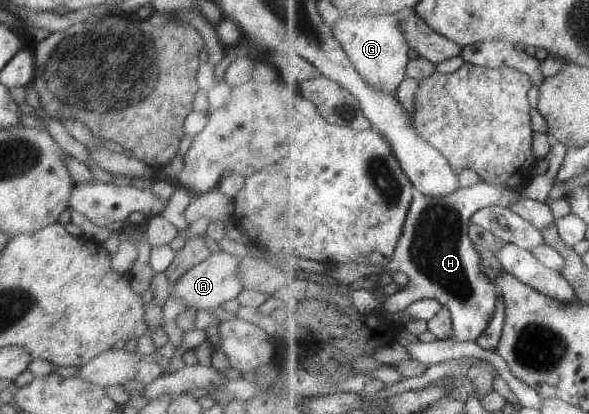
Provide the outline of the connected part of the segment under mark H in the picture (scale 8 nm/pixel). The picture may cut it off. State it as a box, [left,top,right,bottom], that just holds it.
[384,180,522,342]

